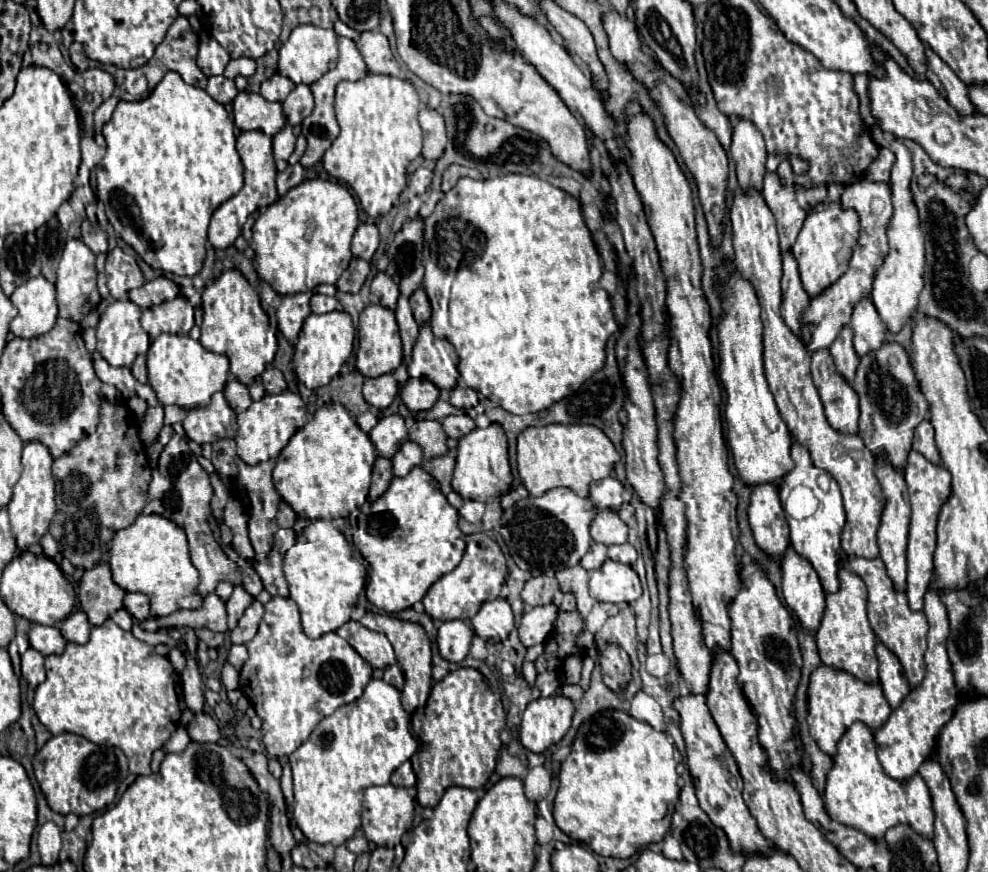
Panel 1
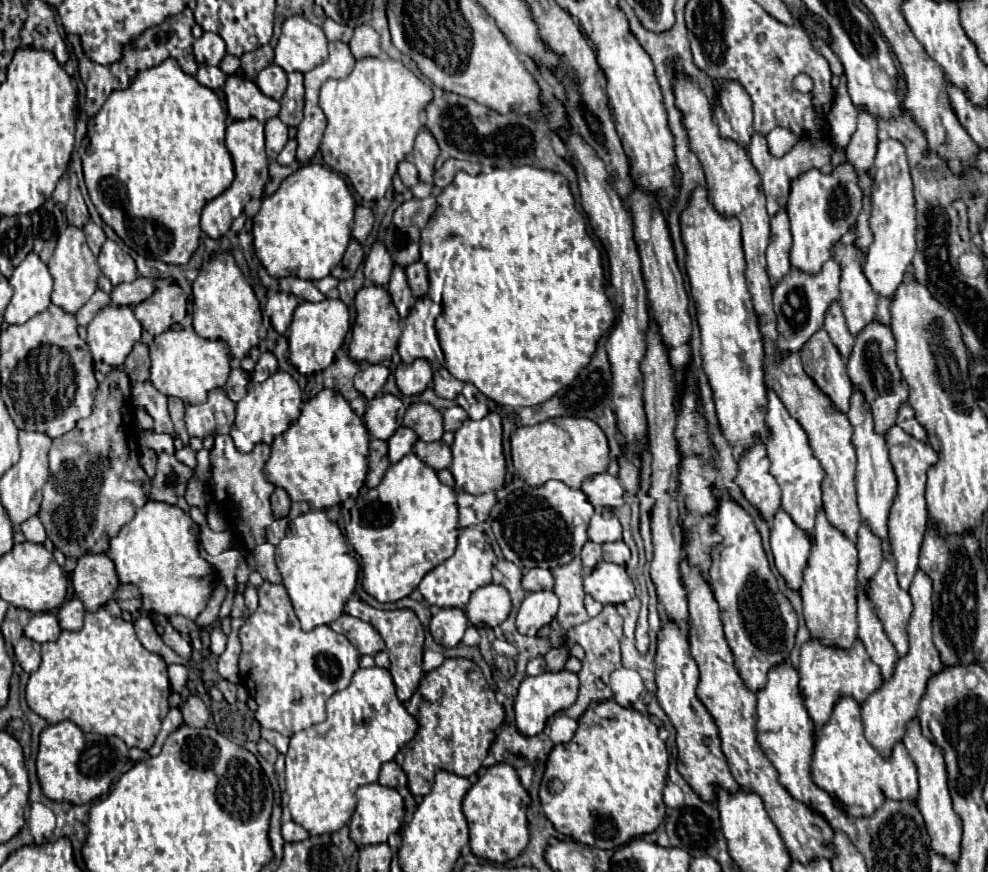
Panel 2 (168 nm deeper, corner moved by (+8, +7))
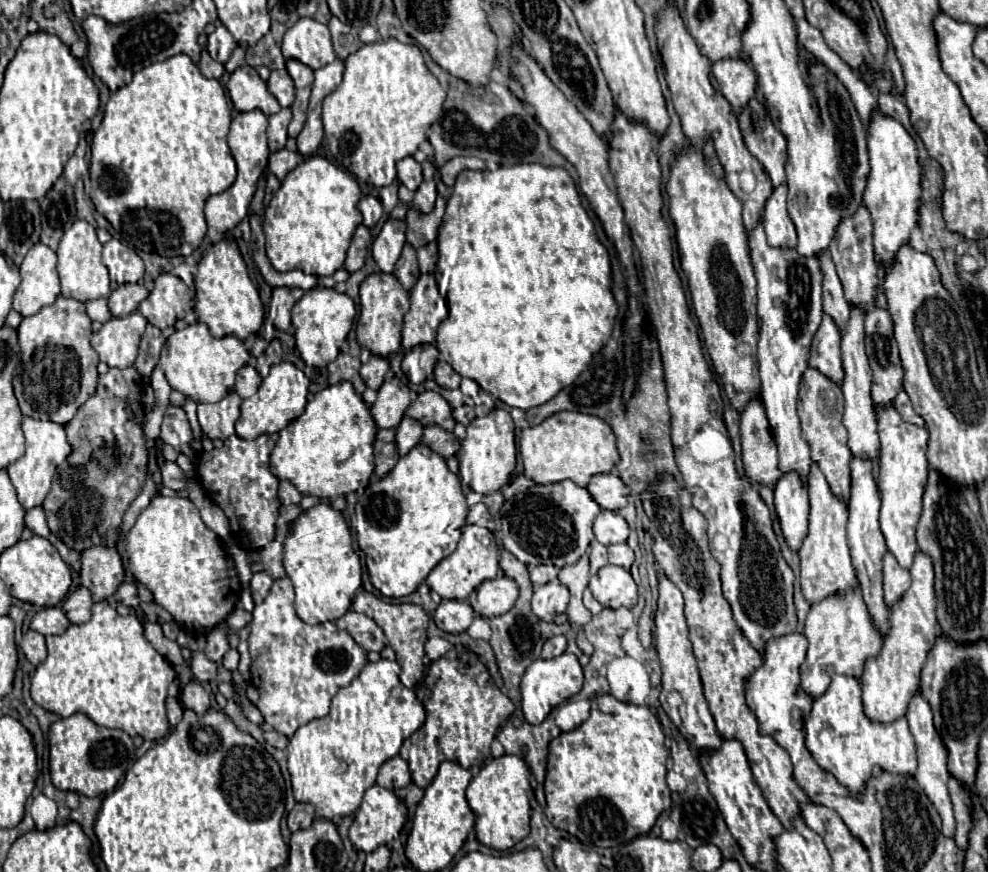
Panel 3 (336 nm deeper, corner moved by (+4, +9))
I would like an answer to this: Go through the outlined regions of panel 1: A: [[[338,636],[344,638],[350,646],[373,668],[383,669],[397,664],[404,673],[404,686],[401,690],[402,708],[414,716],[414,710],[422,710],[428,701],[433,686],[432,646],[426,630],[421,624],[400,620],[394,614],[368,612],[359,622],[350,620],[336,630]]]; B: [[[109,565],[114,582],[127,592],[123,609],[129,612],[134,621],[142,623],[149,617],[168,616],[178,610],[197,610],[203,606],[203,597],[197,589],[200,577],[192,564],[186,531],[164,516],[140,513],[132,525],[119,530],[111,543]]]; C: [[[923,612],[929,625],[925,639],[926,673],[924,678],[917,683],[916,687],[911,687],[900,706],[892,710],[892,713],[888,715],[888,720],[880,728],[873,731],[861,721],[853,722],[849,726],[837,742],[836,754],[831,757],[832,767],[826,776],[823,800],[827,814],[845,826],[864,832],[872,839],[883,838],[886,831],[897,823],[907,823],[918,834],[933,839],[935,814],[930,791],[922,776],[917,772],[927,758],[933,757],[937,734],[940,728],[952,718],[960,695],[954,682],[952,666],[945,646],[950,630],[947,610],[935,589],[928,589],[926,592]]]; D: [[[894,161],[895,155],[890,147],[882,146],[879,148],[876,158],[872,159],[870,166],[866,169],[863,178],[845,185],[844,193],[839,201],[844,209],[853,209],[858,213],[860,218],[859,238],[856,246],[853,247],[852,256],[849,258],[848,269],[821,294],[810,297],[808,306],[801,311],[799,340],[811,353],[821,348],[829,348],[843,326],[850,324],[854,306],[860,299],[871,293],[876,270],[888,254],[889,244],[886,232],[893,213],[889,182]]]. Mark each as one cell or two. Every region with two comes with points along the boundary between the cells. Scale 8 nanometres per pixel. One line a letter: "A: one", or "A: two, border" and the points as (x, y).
A: two, border (359, 620), (364, 626), (379, 631), (385, 636), (393, 649), (397, 663)
B: two, border (127, 592), (143, 593), (149, 599), (149, 613), (151, 616)
C: two, border (874, 731), (875, 750), (882, 769), (888, 775), (898, 780), (905, 779), (916, 773)
D: two, border (863, 178), (867, 177), (874, 181), (888, 183)

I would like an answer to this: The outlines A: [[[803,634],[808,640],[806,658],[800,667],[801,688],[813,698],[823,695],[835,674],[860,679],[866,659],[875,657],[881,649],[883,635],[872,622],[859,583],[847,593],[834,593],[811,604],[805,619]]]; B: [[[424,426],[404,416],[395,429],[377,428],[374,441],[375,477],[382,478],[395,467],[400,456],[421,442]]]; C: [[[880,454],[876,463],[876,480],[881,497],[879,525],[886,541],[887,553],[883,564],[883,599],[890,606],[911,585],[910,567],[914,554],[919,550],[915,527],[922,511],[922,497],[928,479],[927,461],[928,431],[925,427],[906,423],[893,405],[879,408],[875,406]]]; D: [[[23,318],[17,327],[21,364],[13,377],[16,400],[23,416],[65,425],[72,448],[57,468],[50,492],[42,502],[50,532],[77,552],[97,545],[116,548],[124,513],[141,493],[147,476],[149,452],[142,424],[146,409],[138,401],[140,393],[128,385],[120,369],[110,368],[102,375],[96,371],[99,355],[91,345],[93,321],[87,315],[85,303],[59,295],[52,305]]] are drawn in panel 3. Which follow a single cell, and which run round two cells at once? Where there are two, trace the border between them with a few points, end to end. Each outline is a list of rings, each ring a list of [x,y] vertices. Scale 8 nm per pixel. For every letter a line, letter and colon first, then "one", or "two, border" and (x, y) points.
A: one
B: two, border (395, 429), (395, 446), (400, 455)
C: two, border (887, 551), (904, 568), (909, 570)
D: two, border (99, 375), (95, 390), (77, 409), (71, 419), (64, 424)

